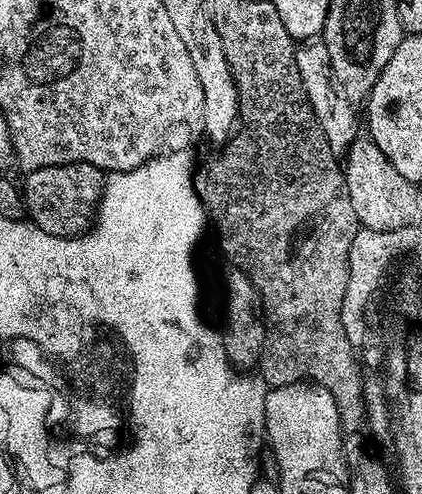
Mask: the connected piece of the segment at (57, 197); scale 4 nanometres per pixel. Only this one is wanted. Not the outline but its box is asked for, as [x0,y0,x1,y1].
[22,163,105,237]

